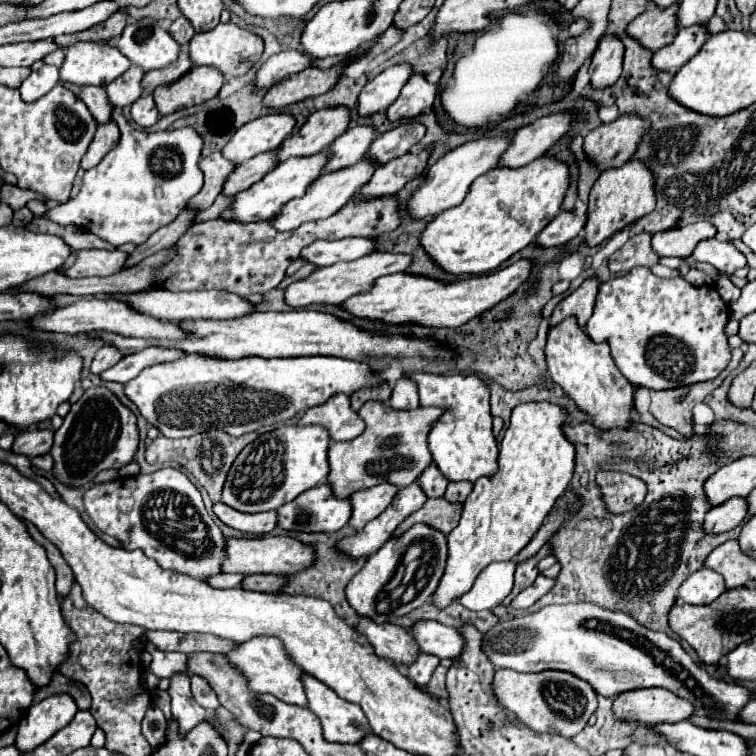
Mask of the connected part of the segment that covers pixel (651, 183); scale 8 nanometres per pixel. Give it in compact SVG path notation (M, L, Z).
M629 159L619 169L605 169L605 173L599 175L595 181L591 195L589 195L589 209L587 209L587 245L595 247L609 239L613 233L625 229L631 221L641 219L643 215L651 213L655 209L655 181L657 175L645 167L645 163L637 159Z

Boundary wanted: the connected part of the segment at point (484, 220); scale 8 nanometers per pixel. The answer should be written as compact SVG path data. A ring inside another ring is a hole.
M553 155L517 169L495 167L473 183L461 205L443 211L427 225L421 245L449 273L489 273L533 243L545 225L559 215L569 179L567 161Z

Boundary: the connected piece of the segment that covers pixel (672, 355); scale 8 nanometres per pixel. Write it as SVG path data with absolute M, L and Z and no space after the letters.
M633 267L633 271L629 271L627 275L609 281L613 283L603 283L599 287L593 313L585 325L585 331L597 343L609 341L615 365L631 385L643 385L661 391L713 379L727 367L731 359L731 349L727 345L727 335L723 327L729 319L729 313L725 301L719 297L715 287L697 289L681 277L657 277L647 267Z

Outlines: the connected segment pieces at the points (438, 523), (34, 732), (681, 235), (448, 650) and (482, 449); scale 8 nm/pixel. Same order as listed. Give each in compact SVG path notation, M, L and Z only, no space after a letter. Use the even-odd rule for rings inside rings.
M445 497L441 499L427 499L425 505L411 513L397 529L393 535L403 535L405 529L409 529L413 523L427 523L439 531L443 531L445 535L457 527L459 523L459 517L461 517L461 511L463 511L463 505L461 503L449 503Z
M51 695L37 705L31 705L19 723L15 745L21 753L35 749L63 729L77 713L75 699L71 695Z
M697 221L693 225L655 233L651 239L651 247L661 257L689 257L699 241L711 239L715 237L715 233L715 225L707 221Z
M417 621L411 629L413 639L419 645L419 651L433 653L439 659L457 657L463 649L463 639L455 627L445 627L433 621Z
M411 373L411 381L419 387L421 407L441 407L445 413L431 425L429 451L439 471L449 481L471 481L475 483L483 475L497 471L497 441L491 433L491 411L489 411L489 389L477 375L433 375L433 373Z

